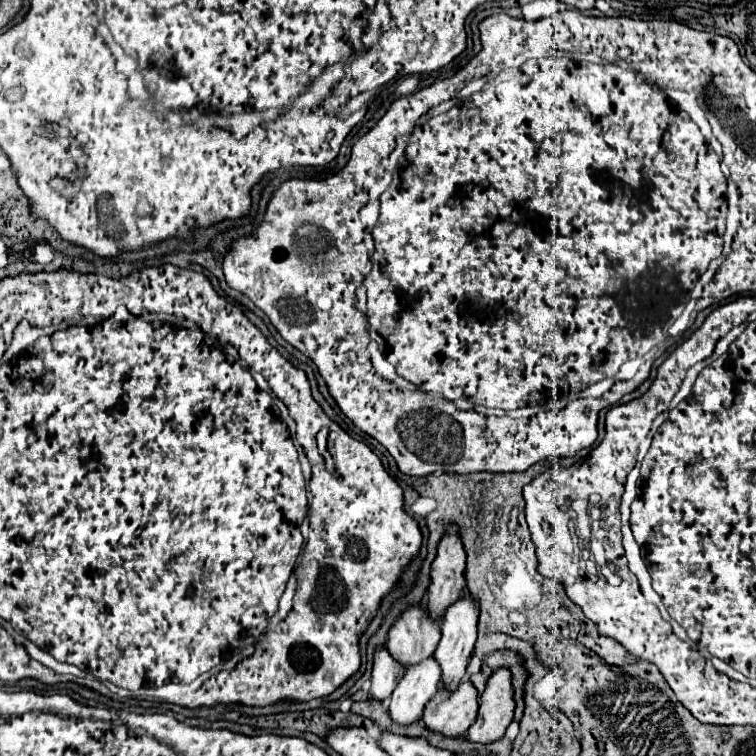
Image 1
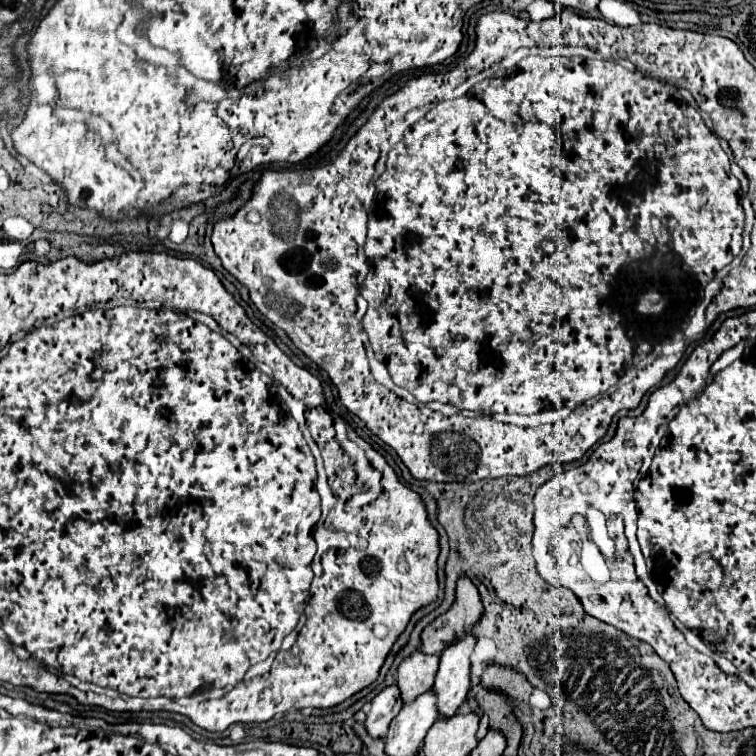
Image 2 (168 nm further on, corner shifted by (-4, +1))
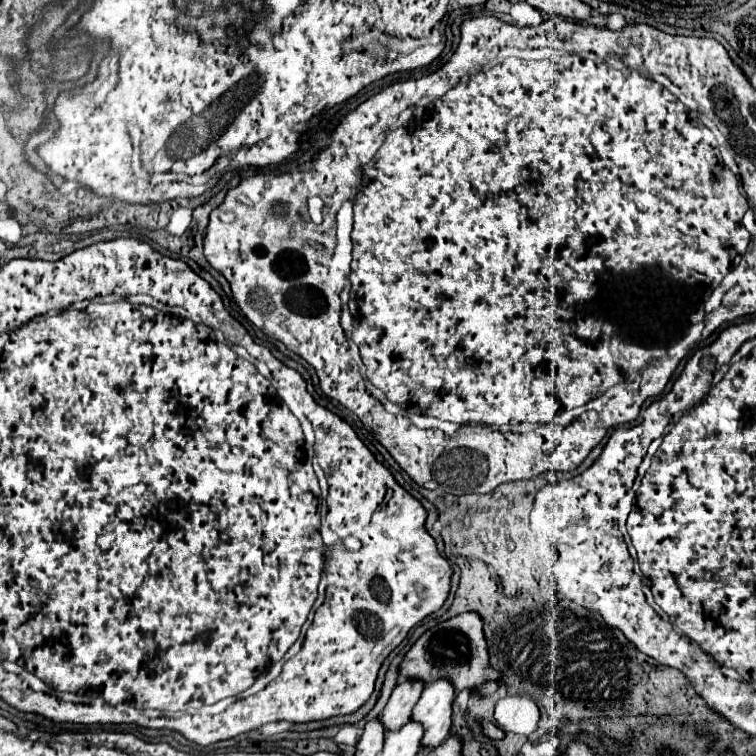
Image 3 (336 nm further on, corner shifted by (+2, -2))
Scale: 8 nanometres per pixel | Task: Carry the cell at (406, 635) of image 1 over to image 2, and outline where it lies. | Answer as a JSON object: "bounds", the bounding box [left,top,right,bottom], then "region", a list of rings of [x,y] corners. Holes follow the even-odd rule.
{"bounds":[397,648,439,702],"region":[[[421,648],[405,656],[399,664],[397,684],[401,688],[401,698],[405,702],[429,690],[435,682],[435,672],[439,666],[439,654],[423,654]]]}

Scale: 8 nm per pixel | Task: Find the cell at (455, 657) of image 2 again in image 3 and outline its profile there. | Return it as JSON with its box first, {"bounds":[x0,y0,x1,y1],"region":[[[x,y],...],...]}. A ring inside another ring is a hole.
{"bounds":[411,679,455,747],"region":[[[447,679],[425,685],[423,695],[411,713],[411,719],[423,725],[423,747],[437,747],[449,737],[453,699],[455,689]]]}

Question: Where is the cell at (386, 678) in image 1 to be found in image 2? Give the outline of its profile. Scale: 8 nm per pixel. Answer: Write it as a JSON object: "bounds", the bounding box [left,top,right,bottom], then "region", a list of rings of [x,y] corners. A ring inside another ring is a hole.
{"bounds":[365,684,403,738],"region":[[[391,684],[385,686],[373,700],[371,700],[371,710],[367,714],[365,726],[373,738],[381,738],[387,734],[389,722],[397,716],[403,700],[399,698],[399,686]]]}

